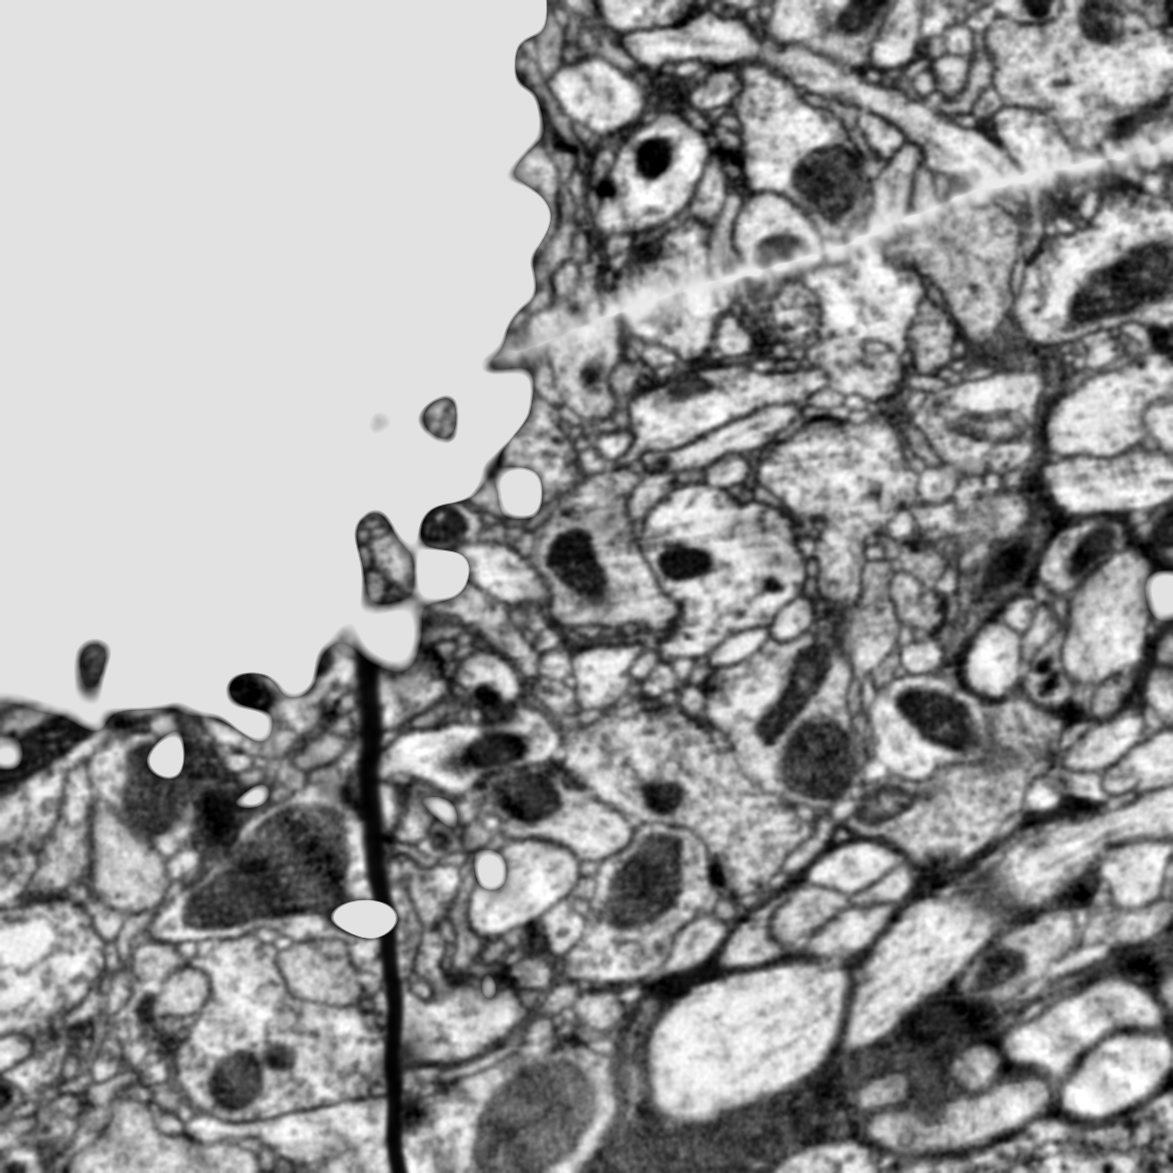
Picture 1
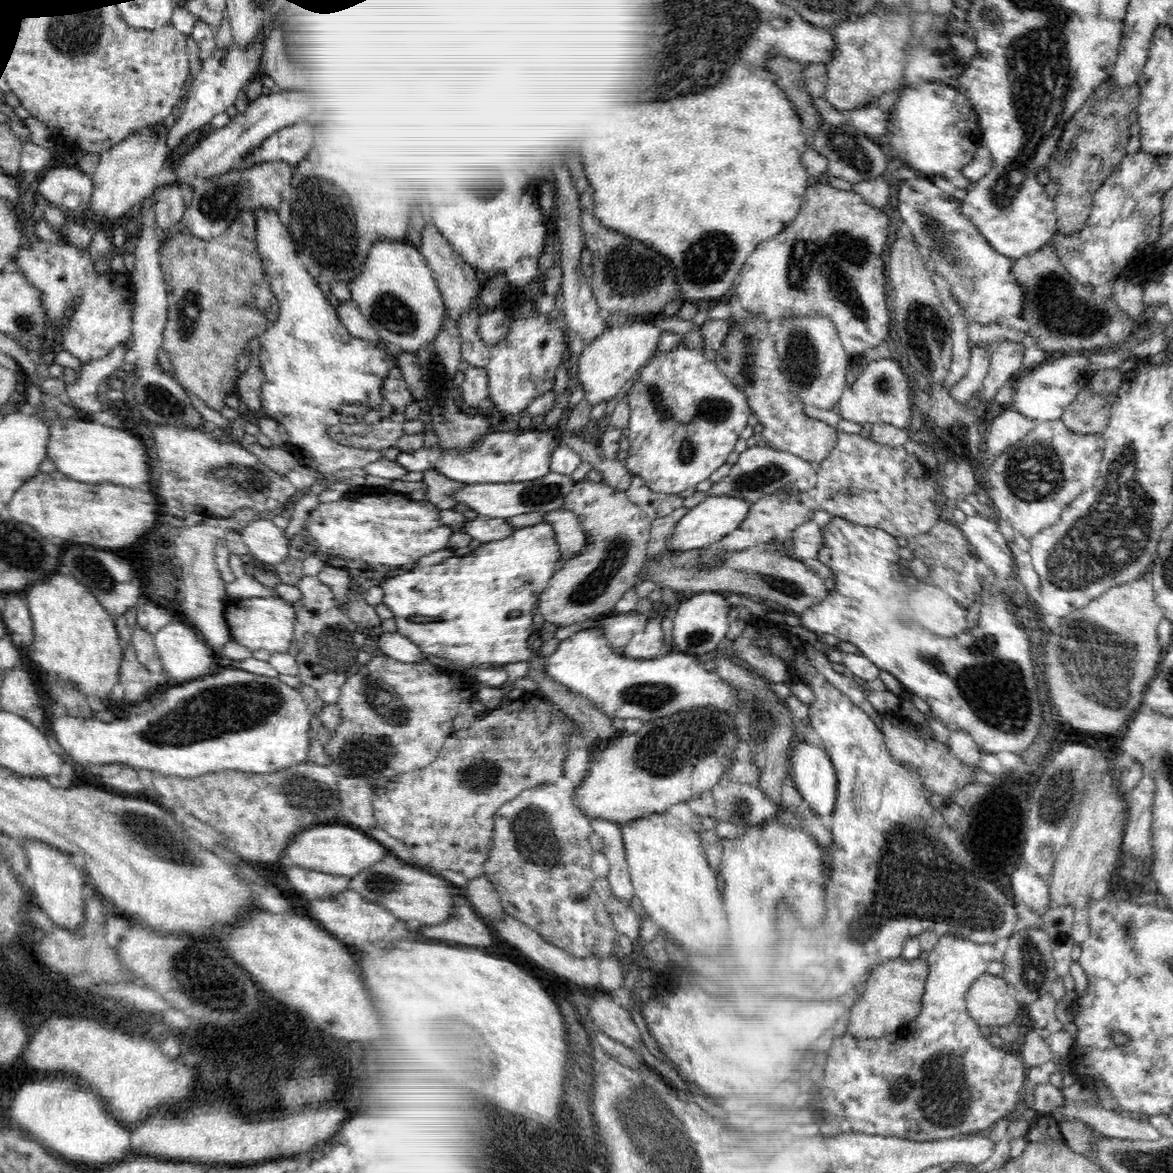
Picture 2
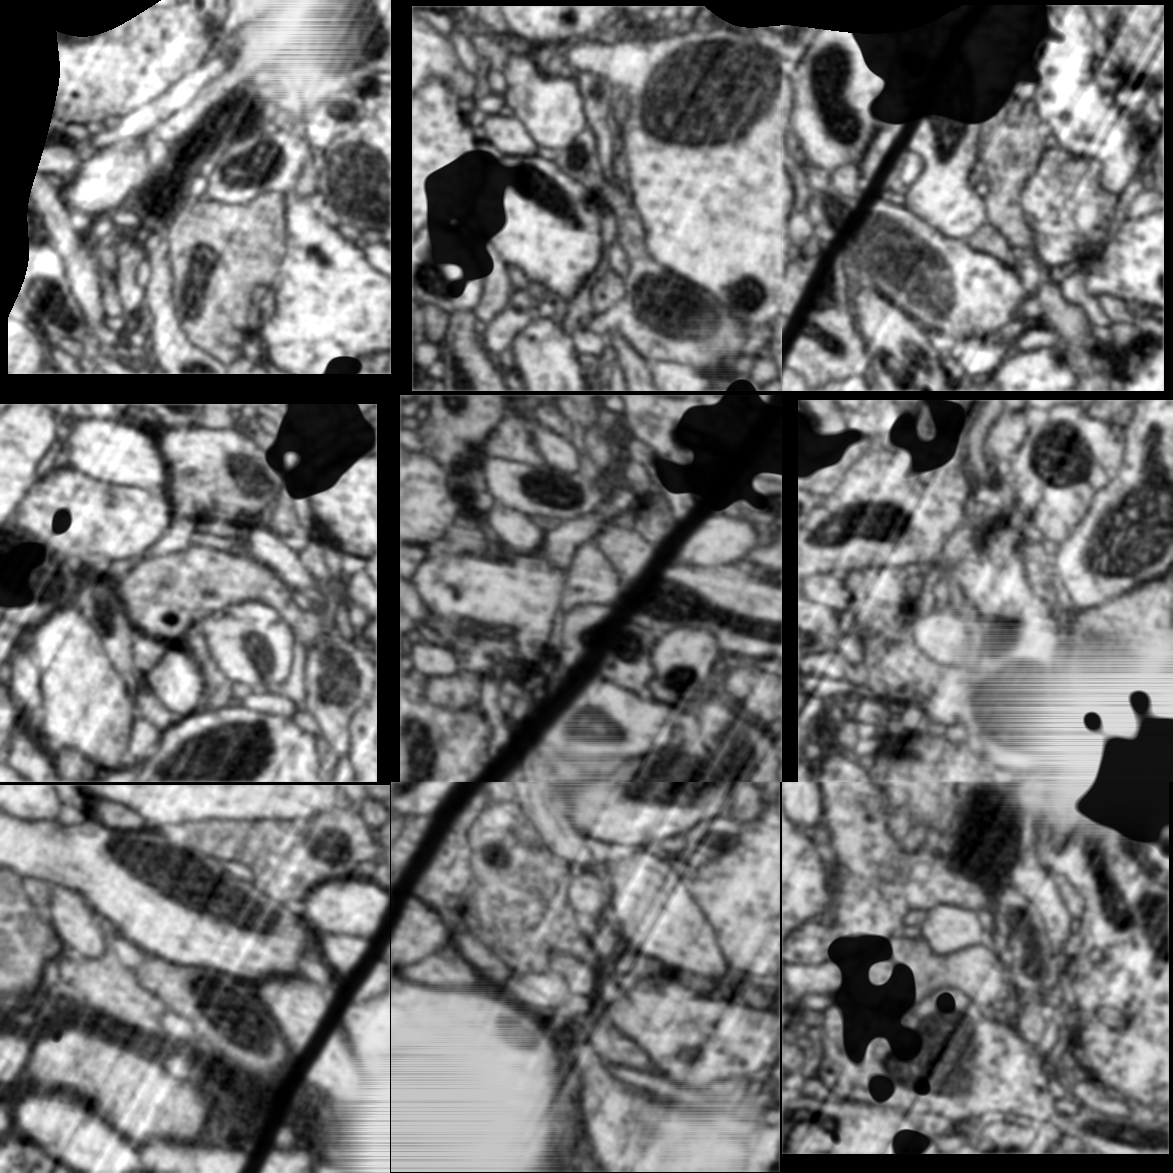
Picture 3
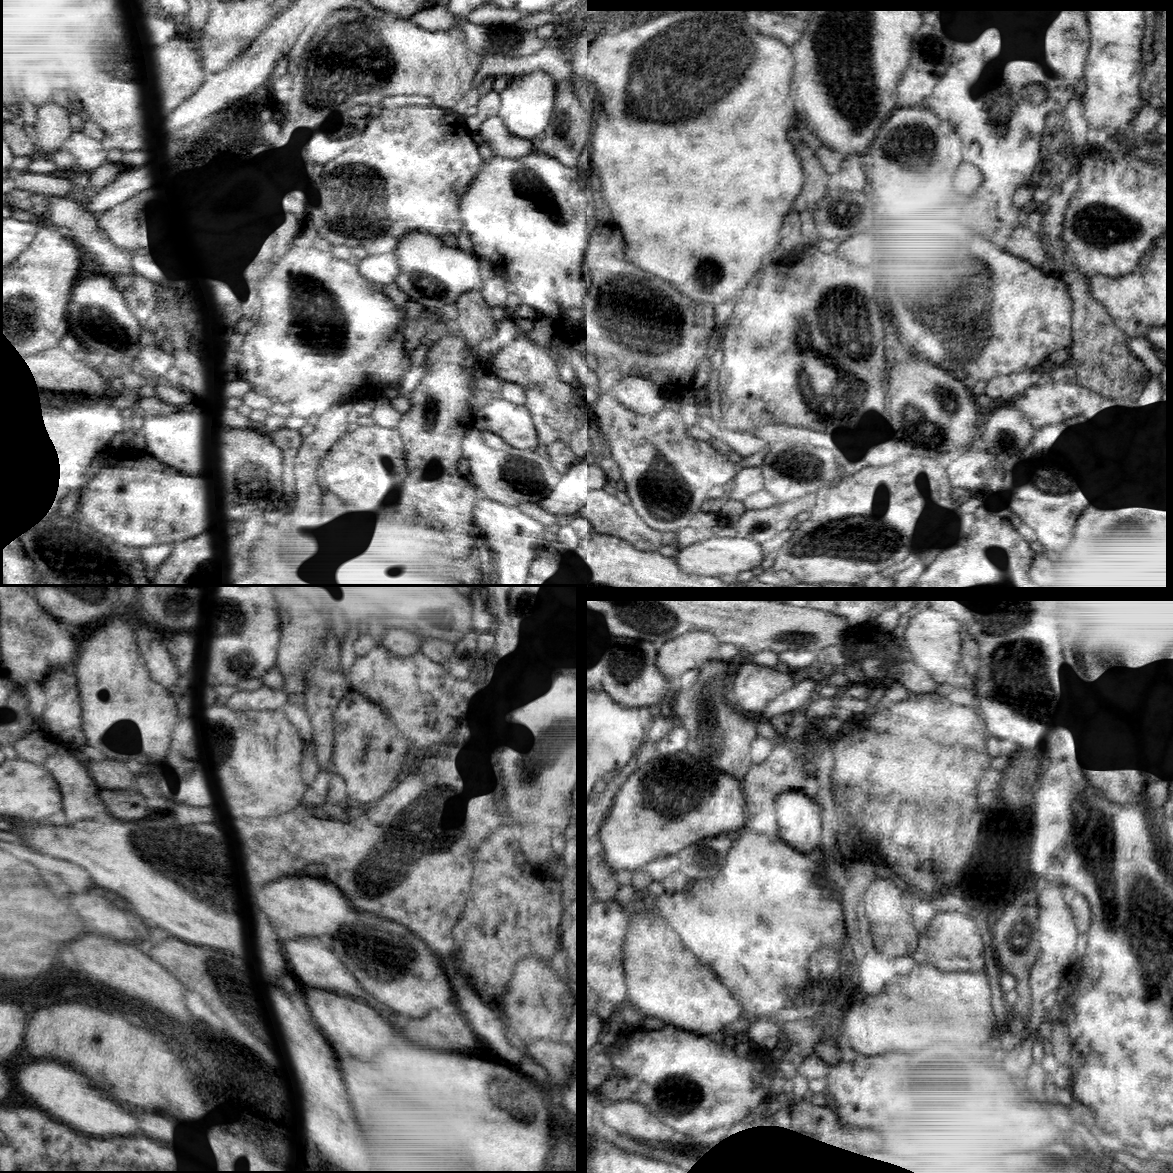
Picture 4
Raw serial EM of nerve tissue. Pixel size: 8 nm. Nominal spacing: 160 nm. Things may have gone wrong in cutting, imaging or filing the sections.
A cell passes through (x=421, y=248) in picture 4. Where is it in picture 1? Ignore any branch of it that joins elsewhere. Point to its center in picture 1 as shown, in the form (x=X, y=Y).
(x=777, y=241)

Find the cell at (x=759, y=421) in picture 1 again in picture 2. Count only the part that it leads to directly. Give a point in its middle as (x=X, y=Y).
(x=547, y=492)

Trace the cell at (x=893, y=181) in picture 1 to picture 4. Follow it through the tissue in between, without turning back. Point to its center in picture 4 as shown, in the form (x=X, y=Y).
(x=325, y=338)

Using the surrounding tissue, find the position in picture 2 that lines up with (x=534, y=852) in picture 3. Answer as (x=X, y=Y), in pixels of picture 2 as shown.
(x=569, y=831)

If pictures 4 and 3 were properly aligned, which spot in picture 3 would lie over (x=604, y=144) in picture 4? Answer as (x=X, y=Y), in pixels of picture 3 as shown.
(x=635, y=156)

